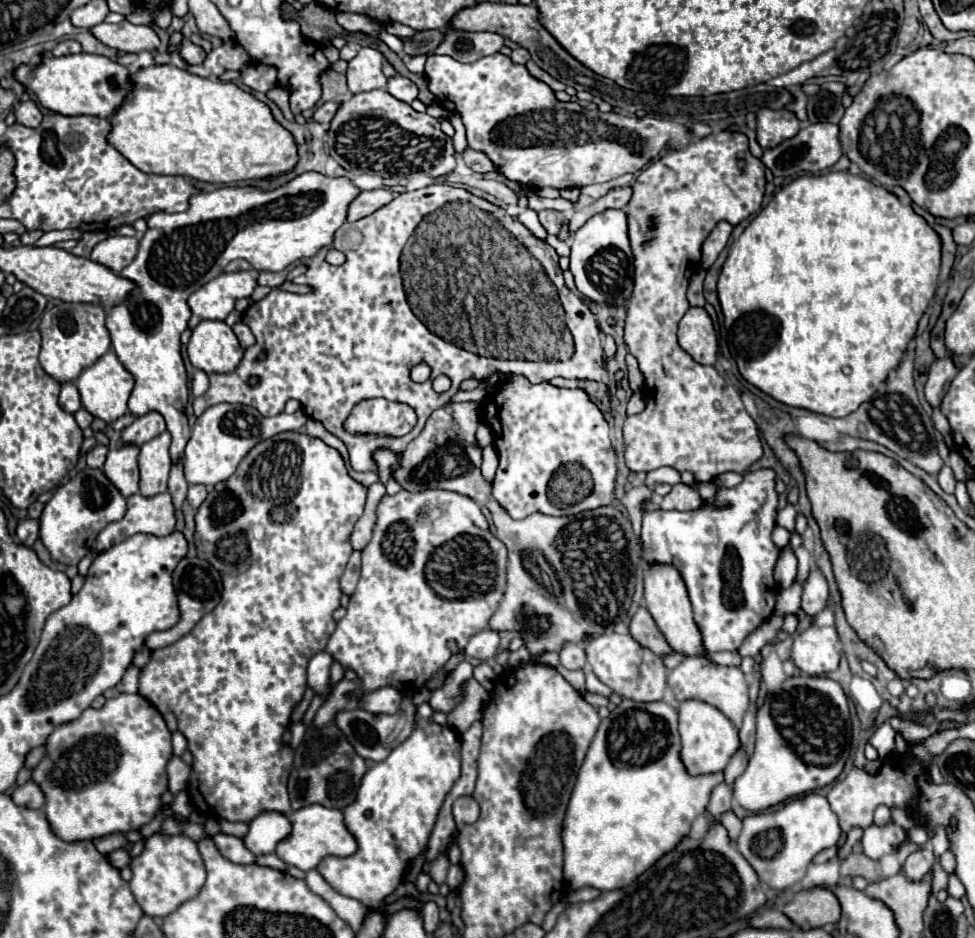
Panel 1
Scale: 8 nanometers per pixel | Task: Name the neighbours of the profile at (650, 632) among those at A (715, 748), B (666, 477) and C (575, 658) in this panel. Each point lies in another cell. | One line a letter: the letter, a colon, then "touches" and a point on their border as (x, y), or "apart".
A: apart
B: apart
C: apart

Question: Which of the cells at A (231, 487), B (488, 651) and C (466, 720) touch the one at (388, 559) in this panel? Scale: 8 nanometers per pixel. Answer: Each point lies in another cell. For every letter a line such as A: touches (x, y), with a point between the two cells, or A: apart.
A: touches (329, 636)
B: touches (473, 635)
C: apart

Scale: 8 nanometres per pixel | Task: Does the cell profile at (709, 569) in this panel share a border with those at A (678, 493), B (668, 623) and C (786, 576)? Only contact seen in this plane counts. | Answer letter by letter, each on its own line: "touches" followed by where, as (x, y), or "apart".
A: touches (682, 511)
B: touches (688, 596)
C: touches (773, 572)

